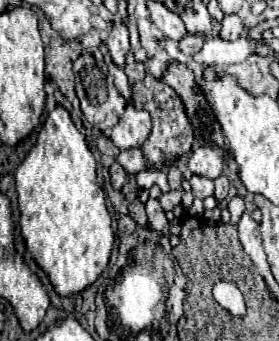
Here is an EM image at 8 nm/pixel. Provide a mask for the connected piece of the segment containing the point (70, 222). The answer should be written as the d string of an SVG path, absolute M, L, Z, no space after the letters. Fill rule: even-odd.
M56 105L34 143L28 151L26 159L16 169L16 191L18 191L18 205L20 205L20 227L26 239L26 247L32 253L34 261L48 273L54 289L60 295L72 295L86 289L94 283L100 273L106 269L110 251L114 245L114 231L112 231L112 217L106 207L106 197L102 187L96 179L96 157L88 147L86 137L74 125L70 111L62 105Z

